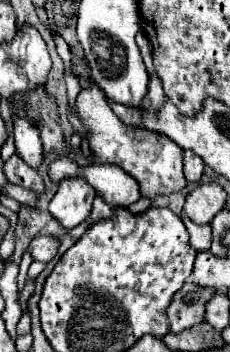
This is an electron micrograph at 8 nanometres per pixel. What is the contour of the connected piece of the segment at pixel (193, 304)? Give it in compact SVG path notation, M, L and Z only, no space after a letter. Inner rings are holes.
M190 278L176 292L172 304L168 306L170 332L182 332L204 320L204 306L214 296L214 290L196 286Z

